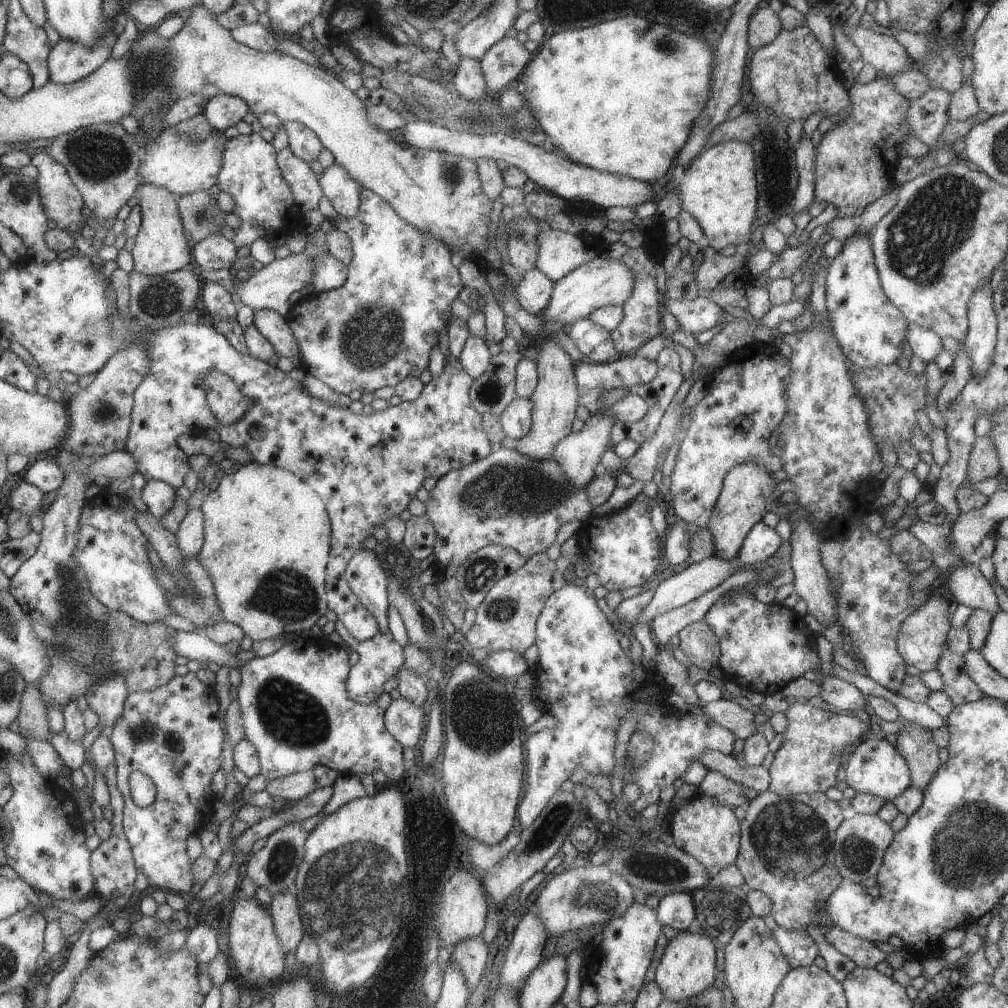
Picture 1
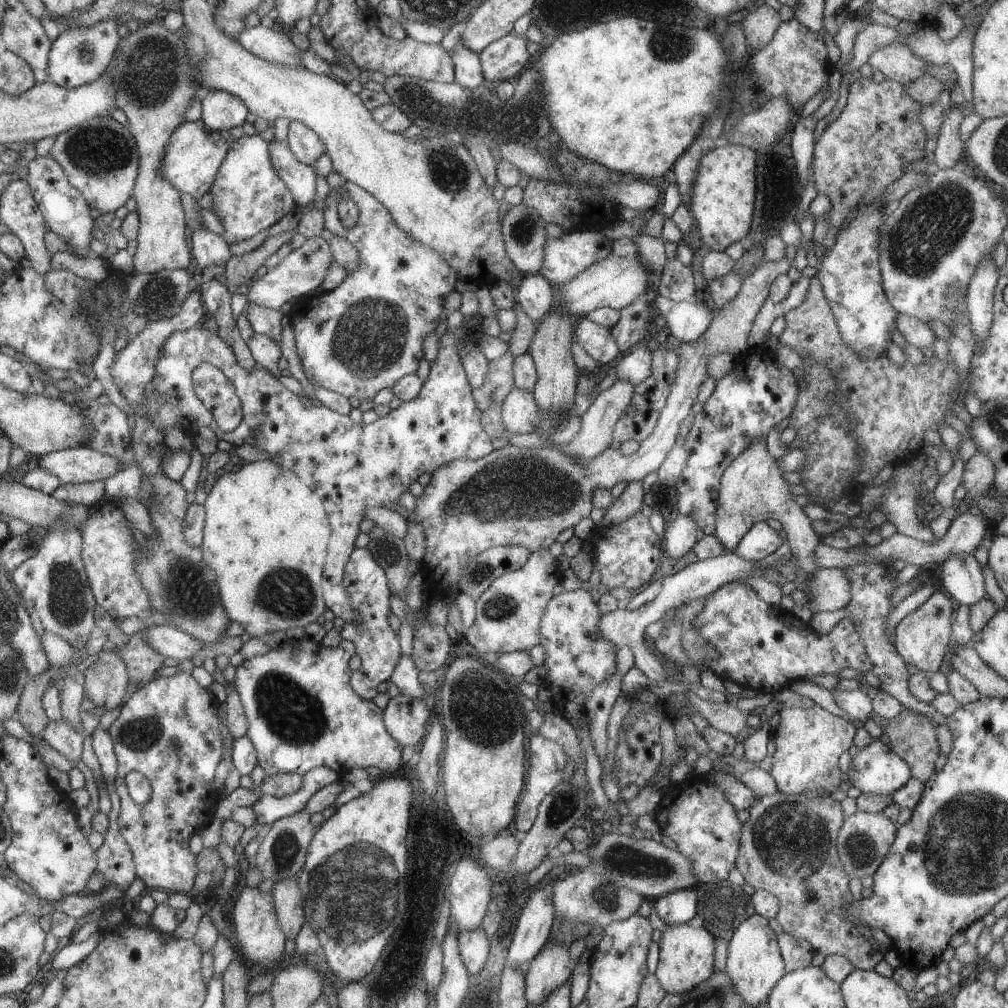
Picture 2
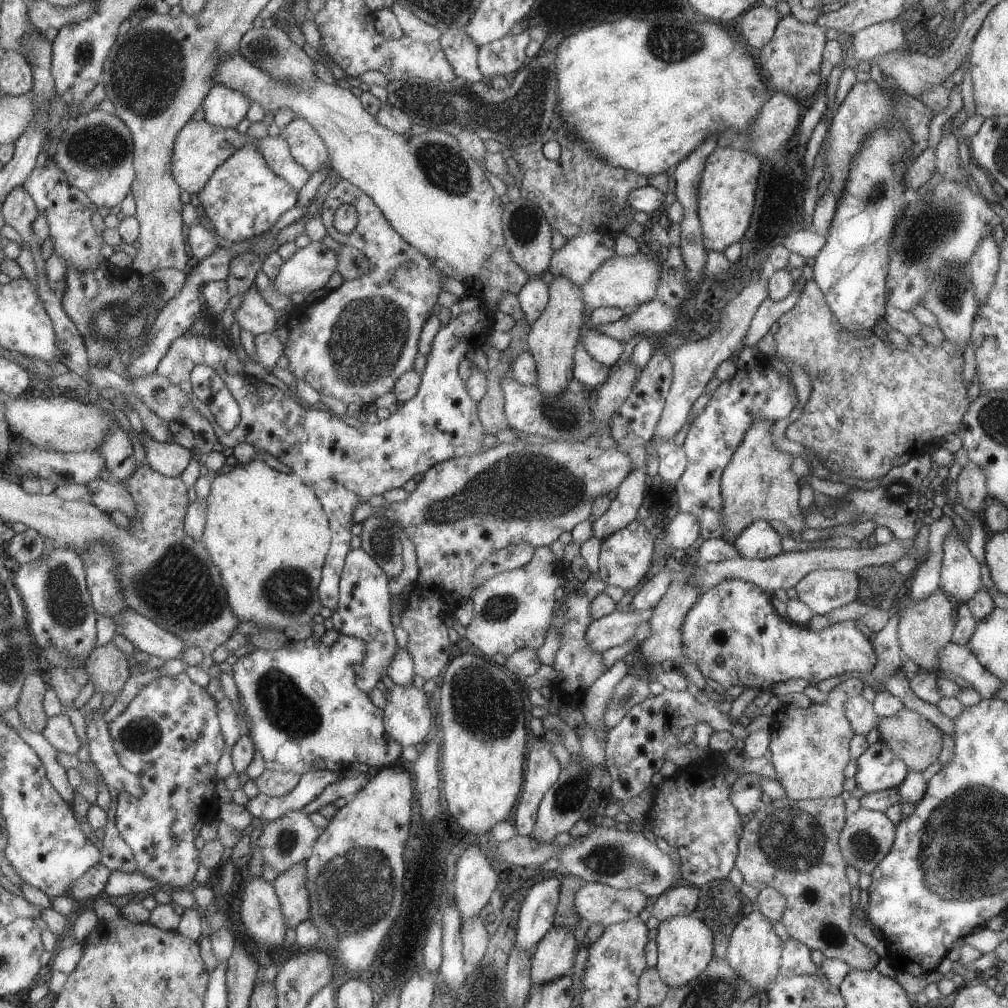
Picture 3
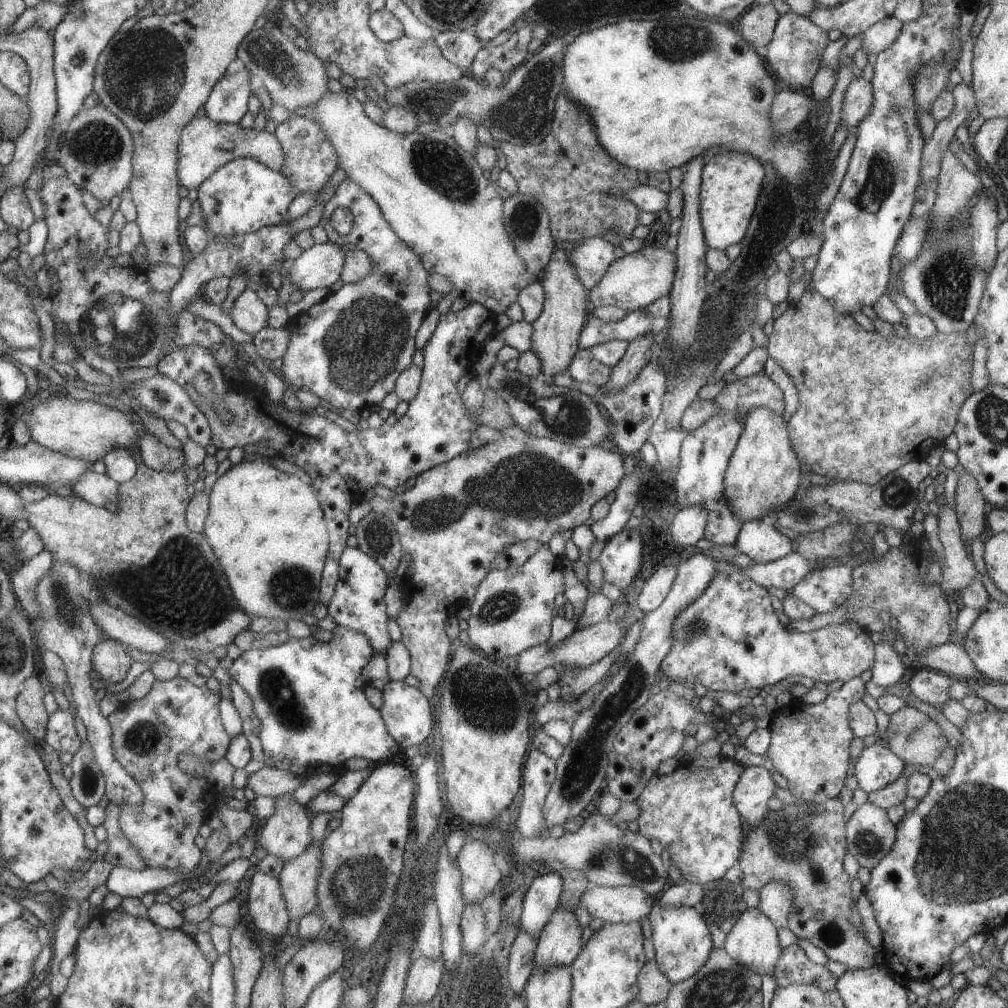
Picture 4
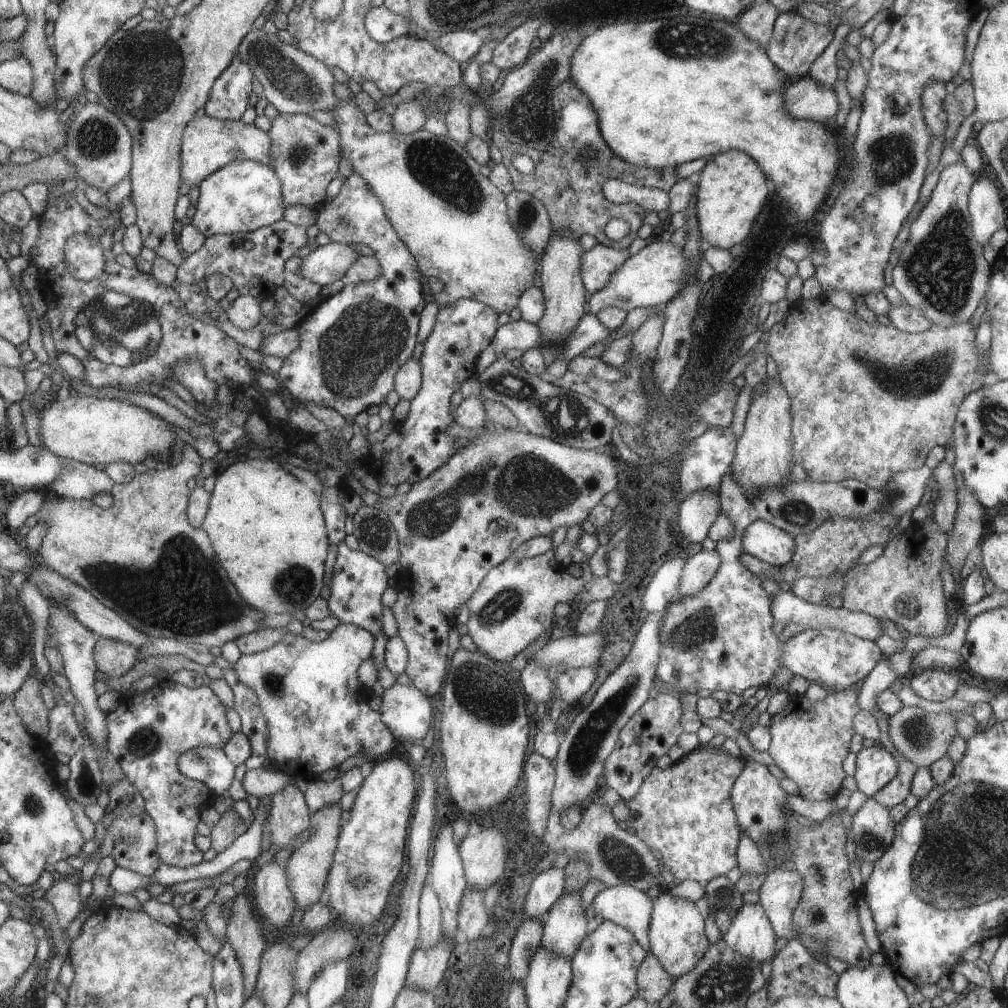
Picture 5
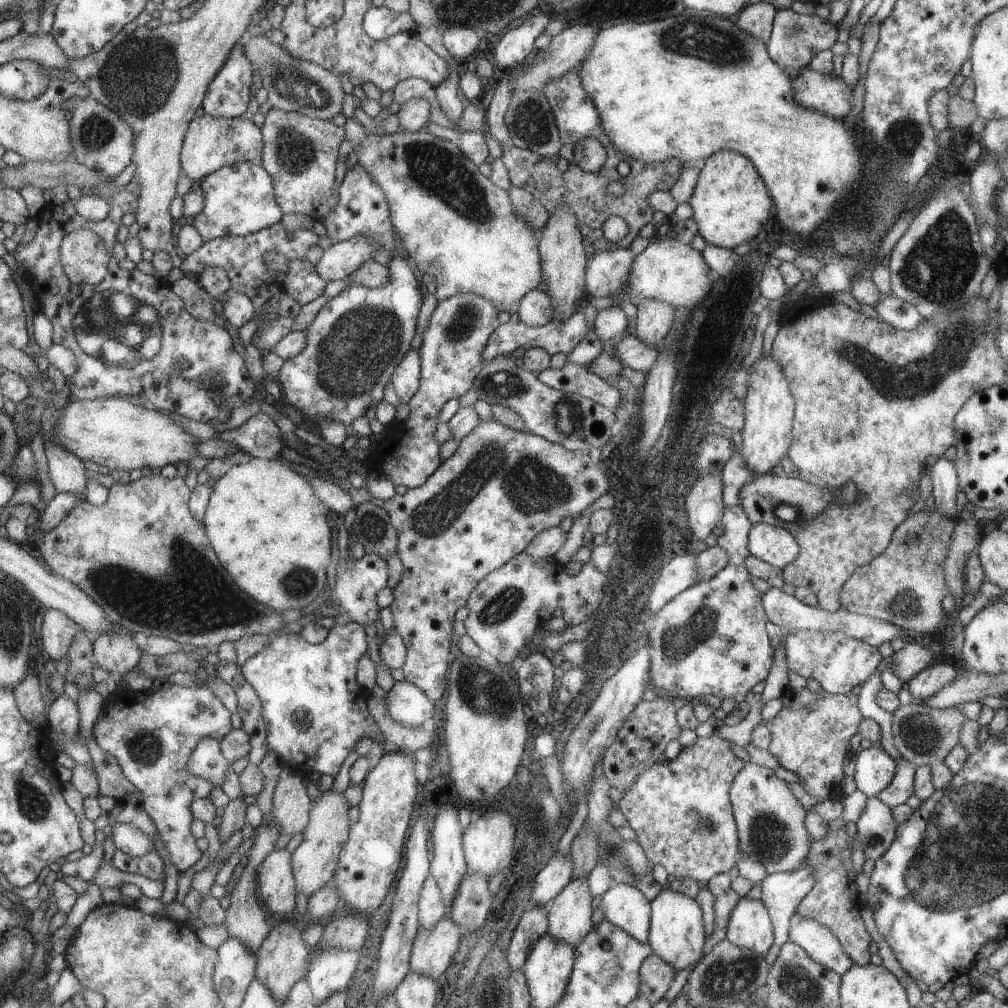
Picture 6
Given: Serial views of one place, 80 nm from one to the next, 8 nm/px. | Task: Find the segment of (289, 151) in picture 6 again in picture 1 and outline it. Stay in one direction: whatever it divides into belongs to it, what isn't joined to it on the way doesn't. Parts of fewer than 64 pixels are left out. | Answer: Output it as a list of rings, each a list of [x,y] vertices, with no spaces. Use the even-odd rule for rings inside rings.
[[[284,121],[283,128],[288,136],[288,149],[307,164],[315,160],[324,146],[317,135],[299,121]]]

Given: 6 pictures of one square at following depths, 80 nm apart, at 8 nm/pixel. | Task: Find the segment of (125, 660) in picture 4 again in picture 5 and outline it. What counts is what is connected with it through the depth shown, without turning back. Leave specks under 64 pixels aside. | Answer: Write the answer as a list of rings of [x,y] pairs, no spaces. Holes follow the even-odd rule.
[[[99,637],[93,647],[96,670],[109,678],[125,674],[136,662],[137,651],[134,646],[118,640]]]

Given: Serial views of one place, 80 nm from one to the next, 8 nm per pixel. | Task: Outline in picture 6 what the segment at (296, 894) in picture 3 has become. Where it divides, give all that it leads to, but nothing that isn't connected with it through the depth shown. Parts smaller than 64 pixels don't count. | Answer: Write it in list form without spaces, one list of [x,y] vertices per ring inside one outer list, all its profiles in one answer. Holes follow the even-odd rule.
[[[329,789],[320,793],[310,804],[307,824],[301,831],[302,840],[291,853],[292,875],[297,892],[309,896],[334,877],[334,870],[338,863],[338,854],[343,843],[348,838],[350,829],[347,810],[351,808],[342,792]]]

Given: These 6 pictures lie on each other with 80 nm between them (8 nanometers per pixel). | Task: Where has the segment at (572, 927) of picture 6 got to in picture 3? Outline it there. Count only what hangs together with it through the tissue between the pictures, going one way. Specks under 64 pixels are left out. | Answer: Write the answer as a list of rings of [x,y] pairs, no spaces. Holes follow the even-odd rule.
[[[565,925],[552,926],[531,952],[531,985],[540,985],[565,973],[571,973],[576,946],[573,930]]]

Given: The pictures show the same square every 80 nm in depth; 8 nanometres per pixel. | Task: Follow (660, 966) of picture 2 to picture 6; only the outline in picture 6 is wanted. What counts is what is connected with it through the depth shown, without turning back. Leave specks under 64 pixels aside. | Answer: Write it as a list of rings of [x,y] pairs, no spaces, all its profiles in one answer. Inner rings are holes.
[[[662,889],[650,900],[650,923],[648,945],[653,954],[670,964],[676,972],[695,964],[703,955],[704,940],[703,919],[699,904],[686,894],[677,890]]]

